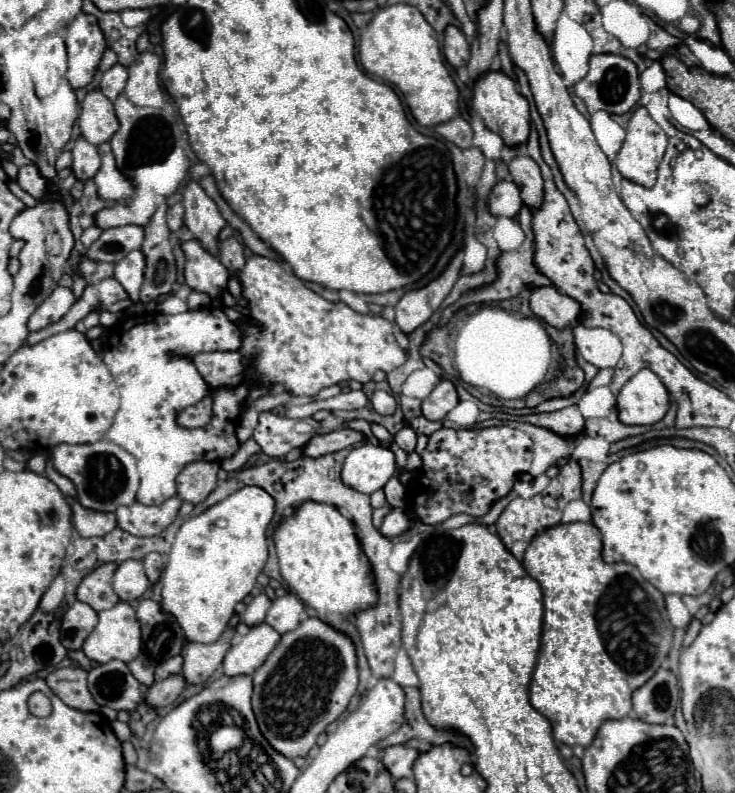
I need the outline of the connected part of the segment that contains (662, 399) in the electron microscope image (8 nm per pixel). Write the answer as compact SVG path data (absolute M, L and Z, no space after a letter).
M642 369L618 393L616 409L624 425L654 425L670 407L670 397L656 373Z

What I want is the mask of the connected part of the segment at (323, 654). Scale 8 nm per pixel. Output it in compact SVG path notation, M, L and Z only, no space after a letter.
M308 617L294 631L280 637L262 667L252 673L252 709L264 739L284 757L306 757L318 735L348 707L358 687L358 659L354 641L324 623Z

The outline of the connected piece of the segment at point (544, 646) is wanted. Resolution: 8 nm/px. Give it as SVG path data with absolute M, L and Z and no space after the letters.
M558 523L554 527L548 527L544 529L542 533L538 533L526 553L524 553L524 559L522 559L522 565L524 569L528 571L528 575L532 579L538 581L538 585L542 587L542 593L544 593L544 623L542 623L542 643L540 643L540 651L538 651L538 663L536 663L536 669L534 669L534 675L532 675L532 681L530 681L530 703L536 711L540 711L552 725L552 733L554 733L554 739L560 741L560 743L566 743L566 745L582 745L582 747L588 747L588 743L592 743L598 727L602 721L606 719L622 719L622 717L628 717L630 711L632 711L632 693L642 687L662 665L662 661L666 659L668 651L670 651L670 645L672 645L672 625L668 621L668 611L666 611L666 605L664 605L664 595L652 587L644 577L642 573L630 565L630 563L604 563L602 561L602 541L600 541L600 529L594 525L594 523Z

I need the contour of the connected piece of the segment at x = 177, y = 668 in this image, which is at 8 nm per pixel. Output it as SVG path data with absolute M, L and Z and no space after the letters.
M176 655L164 663L160 663L160 667L156 667L156 681L168 679L172 675L180 675L182 673L182 655Z

